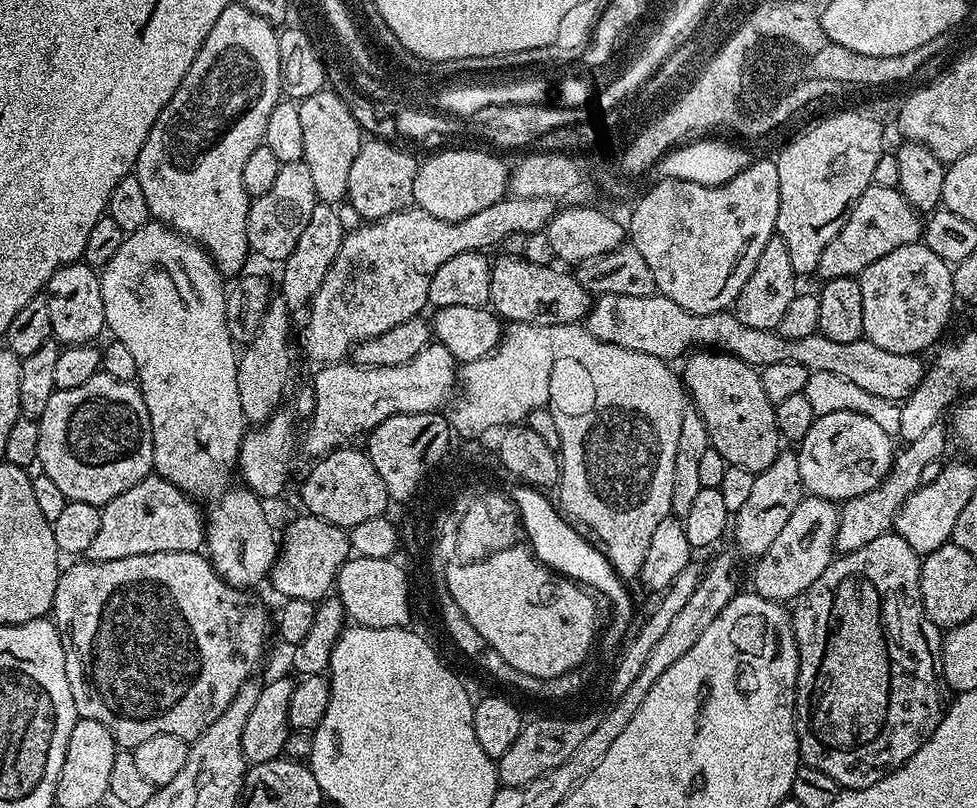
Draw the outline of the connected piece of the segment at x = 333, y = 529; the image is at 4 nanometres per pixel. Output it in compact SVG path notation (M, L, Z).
M300 514L282 532L282 543L278 548L275 564L272 565L270 581L281 592L284 600L302 598L319 602L333 591L336 575L353 555L345 529L334 526L317 516Z

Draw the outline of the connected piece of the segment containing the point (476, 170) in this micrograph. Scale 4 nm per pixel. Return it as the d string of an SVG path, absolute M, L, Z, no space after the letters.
M452 148L436 150L428 161L416 169L414 178L415 207L434 214L443 220L462 220L494 206L494 202L504 199L510 188L510 168L504 165L491 151L475 152L472 148Z

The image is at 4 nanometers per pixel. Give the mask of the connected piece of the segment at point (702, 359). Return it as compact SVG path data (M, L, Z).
M715 350L693 351L683 364L682 383L690 393L691 403L706 422L711 451L722 454L728 464L742 466L751 472L766 470L782 450L782 437L776 425L776 409L766 398L766 390L762 390L759 371L737 356Z

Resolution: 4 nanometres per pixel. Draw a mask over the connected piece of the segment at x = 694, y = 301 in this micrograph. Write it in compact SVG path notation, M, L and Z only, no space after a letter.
M753 159L748 168L722 185L700 185L698 182L661 179L635 201L632 221L627 221L630 242L646 258L654 274L656 291L661 296L678 302L690 314L714 314L735 305L742 286L754 274L762 249L776 230L780 209L778 170L775 159Z

